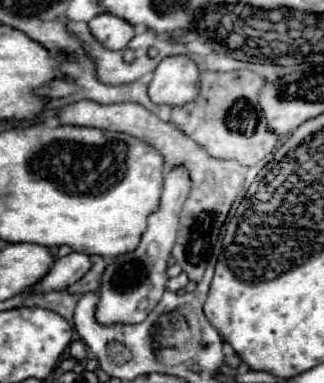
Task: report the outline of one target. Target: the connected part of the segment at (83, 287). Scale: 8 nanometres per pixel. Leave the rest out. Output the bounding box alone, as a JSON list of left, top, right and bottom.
[68,256,108,294]

